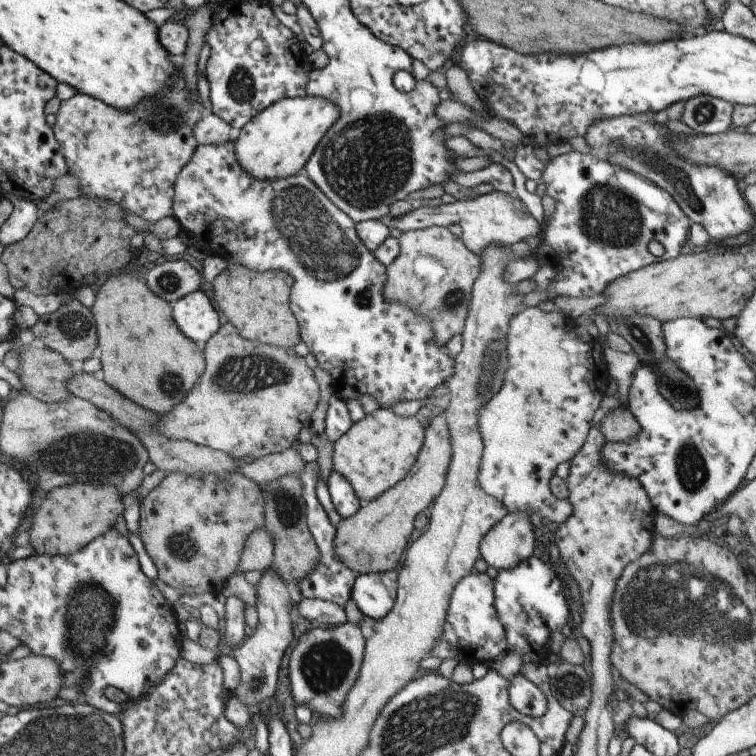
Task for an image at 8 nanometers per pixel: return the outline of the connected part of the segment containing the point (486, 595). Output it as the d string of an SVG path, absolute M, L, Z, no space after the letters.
M474 571L459 580L448 605L442 640L431 654L442 659L456 658L459 663L465 662L471 667L476 663L489 665L502 657L508 650L507 640L494 601L494 581L489 575Z

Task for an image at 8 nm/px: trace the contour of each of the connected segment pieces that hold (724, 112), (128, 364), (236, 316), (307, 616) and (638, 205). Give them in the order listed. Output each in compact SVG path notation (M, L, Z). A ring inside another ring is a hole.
M698 95L685 102L680 120L700 134L723 133L733 123L733 106L730 101L718 97Z
M130 268L104 279L95 291L91 311L97 328L97 348L102 352L102 380L157 415L169 413L182 402L182 392L194 388L204 372L205 356L201 345L196 346L178 332L168 302L156 296L146 280Z
M234 265L226 267L211 283L218 312L222 312L244 338L283 349L294 349L301 341L299 324L289 305L293 276L286 271L270 269L261 273Z
M302 597L295 608L298 617L308 623L320 622L320 624L339 625L348 620L343 607L327 600Z
M573 150L554 158L546 163L541 181L546 184L547 194L556 200L556 210L546 222L548 230L539 237L542 243L536 253L539 270L530 278L538 284L535 291L550 292L554 298L601 294L617 278L628 276L631 272L661 260L677 257L682 247L689 242L689 226L692 222L669 192L621 166L597 159L590 153ZM653 240L664 246L666 253L662 257L655 257L648 251L648 244Z

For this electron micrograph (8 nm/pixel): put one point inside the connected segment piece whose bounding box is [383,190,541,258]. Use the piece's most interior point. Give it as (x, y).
(496, 217)

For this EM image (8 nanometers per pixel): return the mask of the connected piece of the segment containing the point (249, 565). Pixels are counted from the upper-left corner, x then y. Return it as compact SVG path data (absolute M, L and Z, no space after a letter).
M265 528L251 533L245 542L245 547L235 572L242 571L246 573L250 570L263 571L268 569L273 563L273 552L271 534Z

